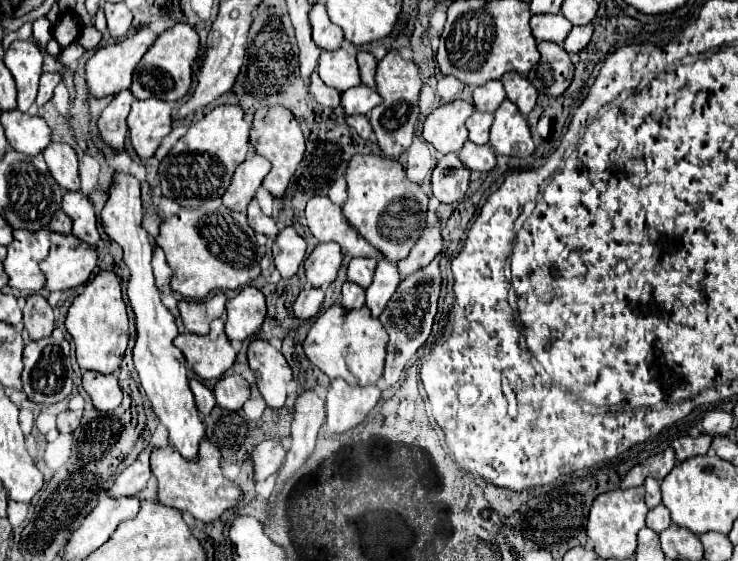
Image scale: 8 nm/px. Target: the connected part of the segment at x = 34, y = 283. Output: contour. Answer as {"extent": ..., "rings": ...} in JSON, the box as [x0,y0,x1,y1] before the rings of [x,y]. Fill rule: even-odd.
{"extent":[4,228,52,292],"rings":[[[26,228],[14,230],[14,242],[8,246],[4,270],[10,276],[8,286],[28,292],[40,292],[44,288],[44,272],[40,272],[40,260],[48,256],[52,228],[40,228],[40,232],[28,232]]]}

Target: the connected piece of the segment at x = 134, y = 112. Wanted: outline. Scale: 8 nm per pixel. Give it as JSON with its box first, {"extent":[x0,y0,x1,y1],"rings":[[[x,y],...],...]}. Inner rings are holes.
{"extent":[128,98,172,160],"rings":[[[156,98],[132,102],[132,110],[128,114],[130,142],[142,160],[152,158],[162,138],[170,134],[172,130],[170,110],[172,110],[170,102]]]}

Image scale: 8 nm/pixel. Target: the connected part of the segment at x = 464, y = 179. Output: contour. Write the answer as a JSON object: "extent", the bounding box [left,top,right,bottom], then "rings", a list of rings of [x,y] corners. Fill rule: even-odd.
{"extent":[432,154,470,204],"rings":[[[458,154],[440,156],[432,172],[434,196],[444,204],[458,202],[466,194],[468,184],[470,184],[470,170],[460,164]]]}

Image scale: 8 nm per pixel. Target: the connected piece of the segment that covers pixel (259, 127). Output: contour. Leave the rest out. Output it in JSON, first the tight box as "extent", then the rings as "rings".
{"extent":[250,106,304,198],"rings":[[[274,106],[274,108],[262,108],[256,112],[254,116],[254,124],[252,124],[252,132],[250,132],[250,144],[254,146],[254,150],[268,158],[272,164],[272,170],[268,172],[268,176],[264,178],[262,186],[274,196],[274,198],[282,198],[290,178],[294,176],[302,156],[304,156],[304,136],[300,130],[300,124],[296,122],[296,118],[292,116],[290,110],[282,108],[282,106]]]}

